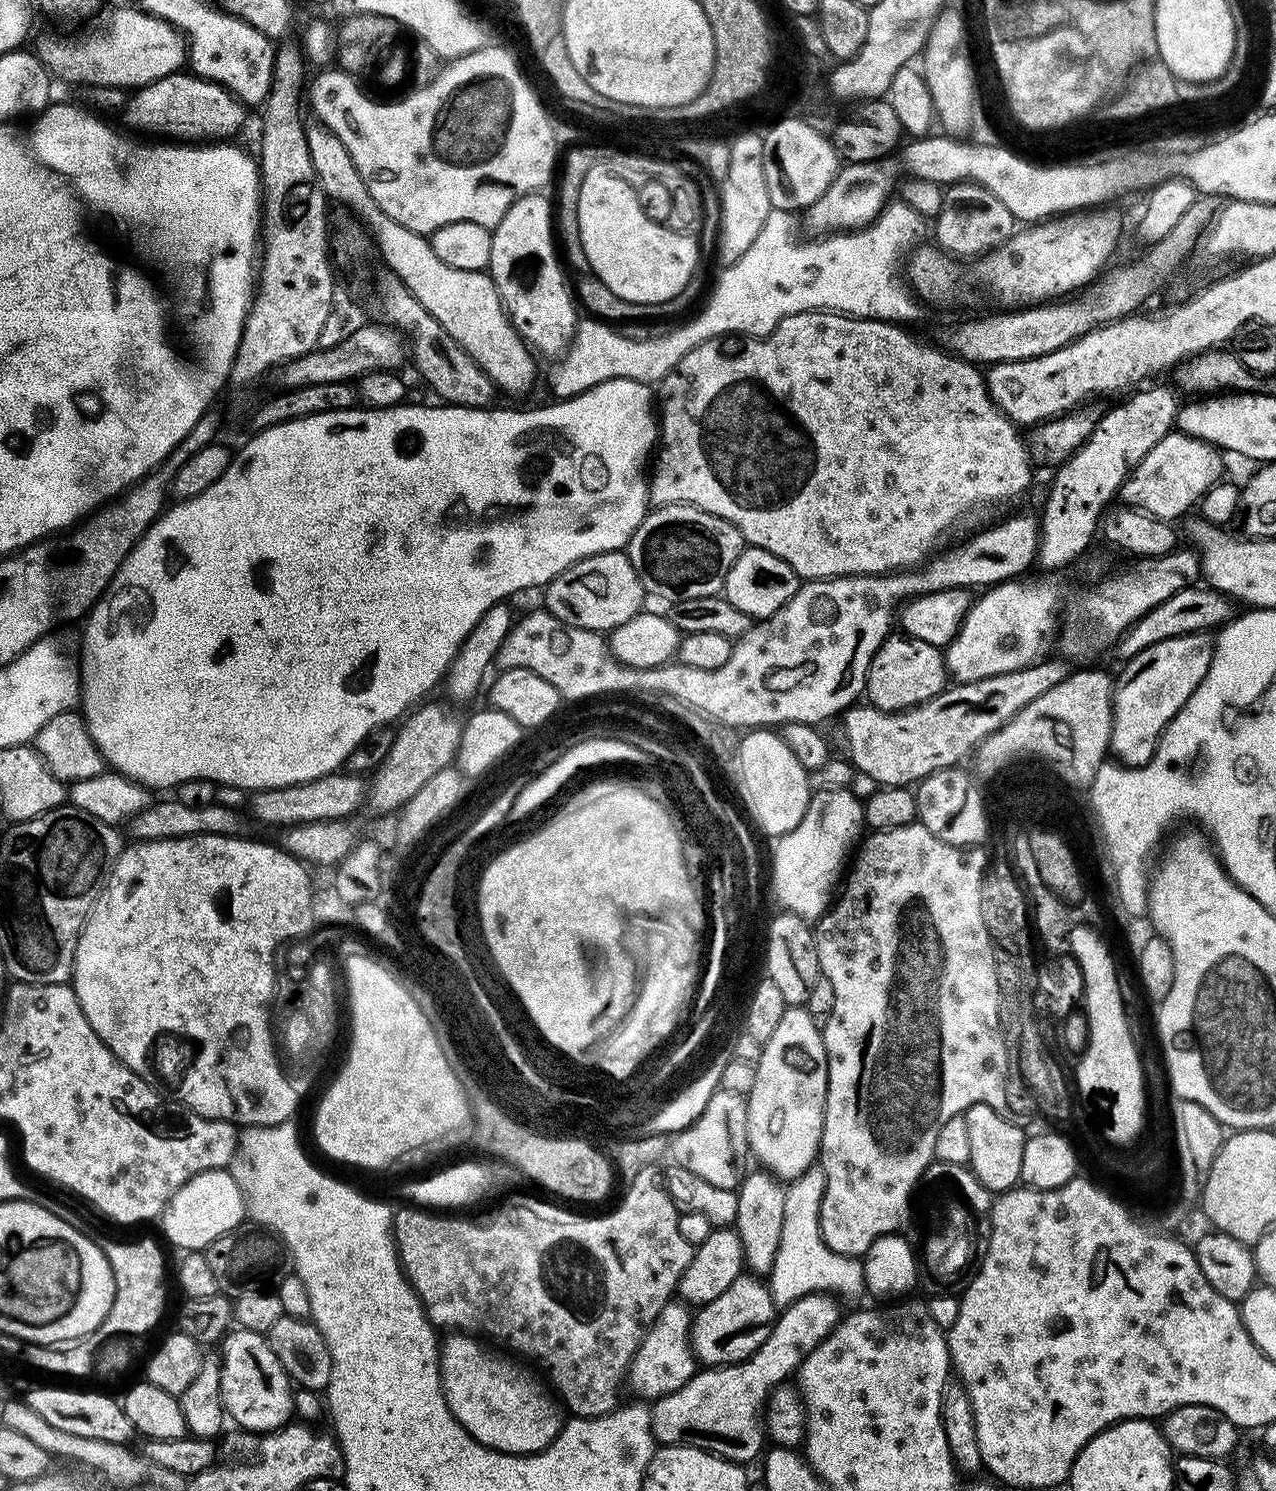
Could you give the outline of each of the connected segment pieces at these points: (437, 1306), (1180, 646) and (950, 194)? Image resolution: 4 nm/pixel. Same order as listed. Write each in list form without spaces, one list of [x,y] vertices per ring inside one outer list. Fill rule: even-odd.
[[[656,1168],[641,1170],[627,1185],[620,1205],[613,1212],[605,1216],[579,1216],[576,1212],[567,1212],[559,1203],[543,1204],[540,1200],[520,1200],[517,1204],[500,1204],[489,1212],[480,1212],[477,1216],[464,1216],[468,1214],[445,1214],[440,1210],[429,1210],[423,1206],[404,1206],[396,1208],[392,1217],[392,1235],[396,1242],[396,1252],[400,1255],[400,1266],[412,1284],[412,1289],[424,1304],[428,1321],[437,1330],[459,1330],[464,1334],[481,1334],[485,1332],[496,1340],[509,1340],[516,1352],[537,1360],[548,1371],[552,1379],[551,1387],[556,1387],[555,1395],[562,1401],[563,1407],[572,1411],[573,1417],[594,1418],[605,1416],[608,1412],[616,1411],[621,1403],[619,1392],[620,1384],[625,1383],[628,1367],[632,1365],[634,1354],[638,1346],[644,1341],[649,1326],[658,1318],[662,1306],[666,1306],[673,1299],[674,1293],[679,1289],[680,1279],[690,1266],[694,1245],[682,1238],[682,1230],[678,1230],[680,1212],[672,1195],[662,1183],[662,1176]]]
[[[1207,631],[1188,633],[1185,636],[1166,638],[1149,648],[1140,648],[1137,656],[1120,672],[1120,680],[1115,681],[1112,694],[1112,743],[1110,752],[1125,766],[1144,764],[1156,753],[1160,736],[1168,729],[1168,724],[1180,713],[1182,706],[1198,690],[1202,678],[1212,661],[1214,640]]]
[[[963,182],[951,185],[945,191],[944,205],[940,215],[935,217],[936,240],[941,252],[953,257],[974,256],[980,258],[985,252],[1000,247],[1011,238],[1018,221],[990,192],[980,184]]]

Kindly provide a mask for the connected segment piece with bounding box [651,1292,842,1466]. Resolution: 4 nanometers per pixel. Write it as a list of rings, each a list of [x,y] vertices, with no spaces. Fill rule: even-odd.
[[[822,1292],[795,1300],[777,1315],[771,1334],[752,1356],[737,1364],[705,1367],[674,1394],[655,1401],[651,1405],[652,1437],[657,1445],[689,1444],[741,1466],[756,1455],[759,1457],[766,1448],[762,1413],[772,1389],[785,1383],[804,1357],[833,1332],[842,1319],[839,1303],[835,1295]]]

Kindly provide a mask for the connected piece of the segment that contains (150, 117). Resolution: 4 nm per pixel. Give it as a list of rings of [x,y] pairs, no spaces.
[[[188,70],[158,78],[158,82],[137,88],[129,96],[132,97],[124,104],[125,129],[135,130],[148,138],[171,138],[176,142],[212,142],[217,138],[235,137],[232,135],[247,122],[250,112],[249,105],[241,102],[233,92]]]

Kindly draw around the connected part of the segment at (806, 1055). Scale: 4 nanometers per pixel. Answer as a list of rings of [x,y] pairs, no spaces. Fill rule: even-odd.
[[[788,1006],[775,1027],[774,1034],[759,1049],[760,1061],[755,1061],[754,1086],[746,1095],[748,1101],[748,1151],[757,1165],[763,1166],[781,1182],[798,1179],[817,1163],[826,1114],[828,1059],[824,1049],[824,1033],[814,1026],[806,1007]]]

